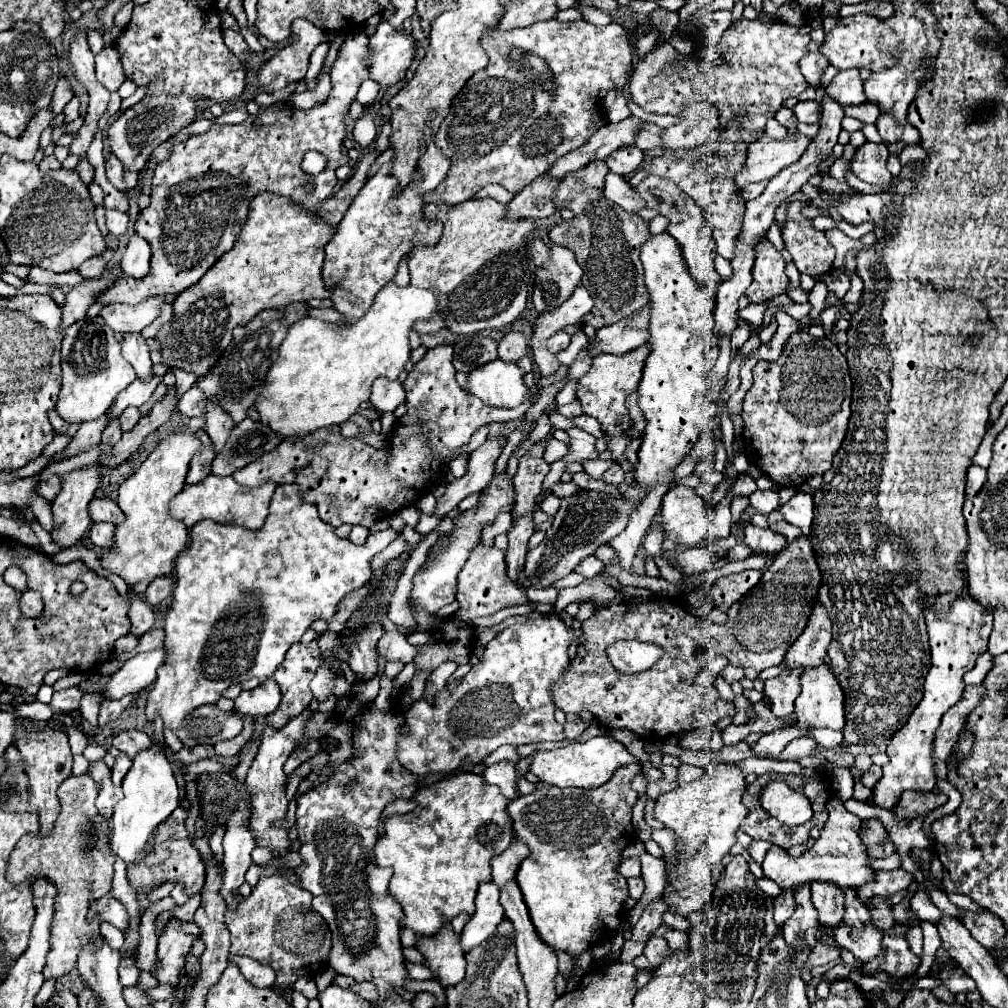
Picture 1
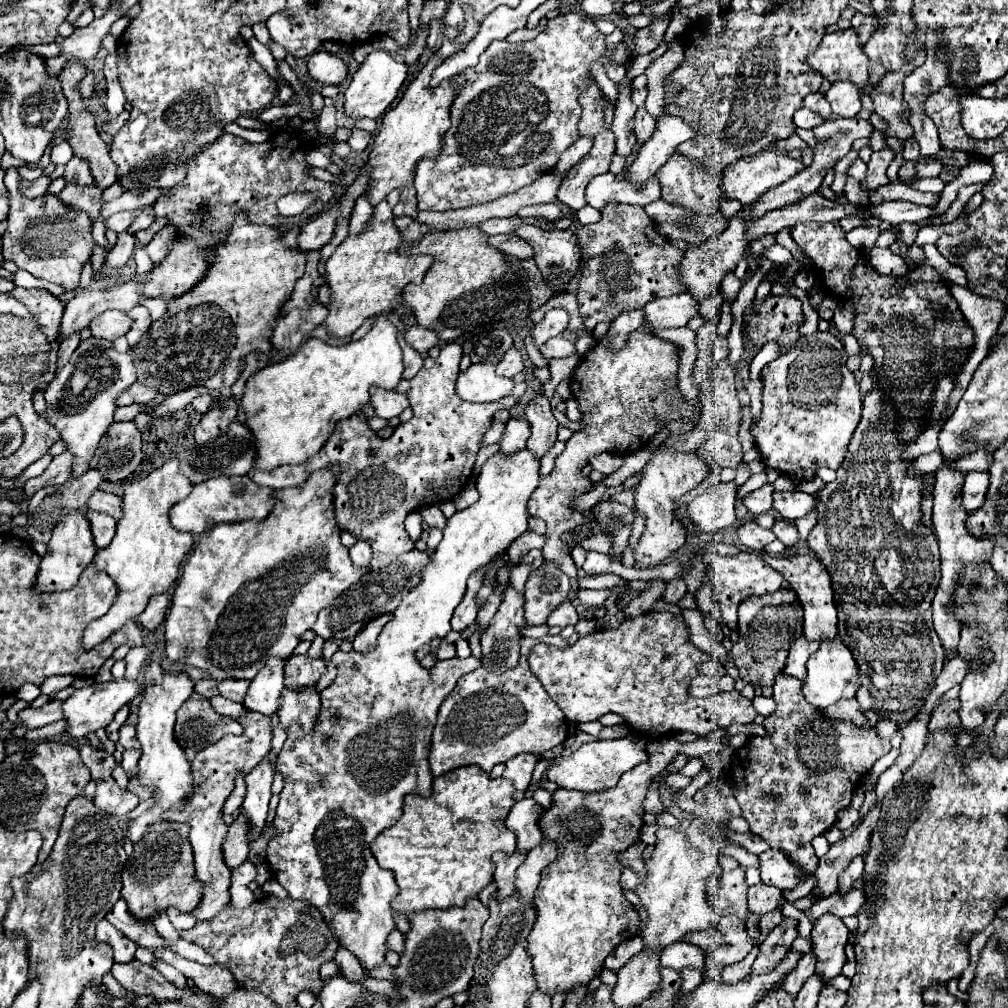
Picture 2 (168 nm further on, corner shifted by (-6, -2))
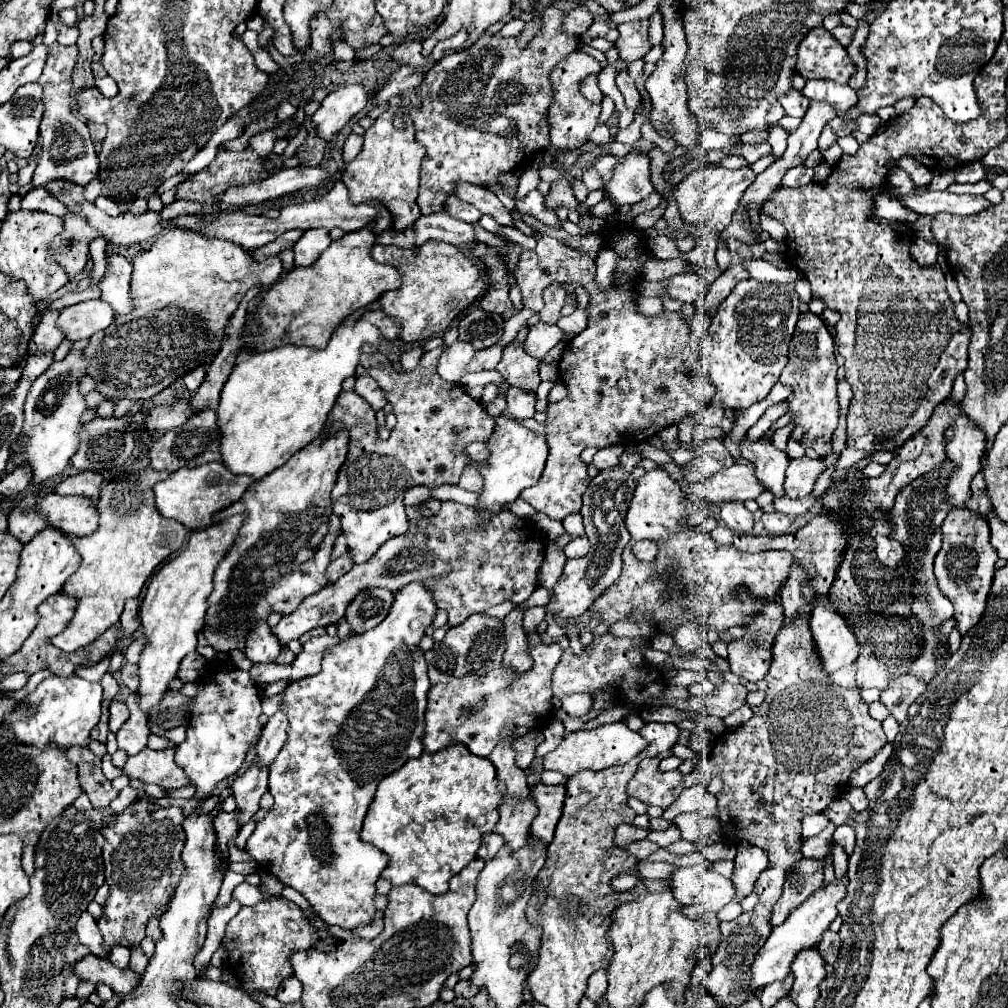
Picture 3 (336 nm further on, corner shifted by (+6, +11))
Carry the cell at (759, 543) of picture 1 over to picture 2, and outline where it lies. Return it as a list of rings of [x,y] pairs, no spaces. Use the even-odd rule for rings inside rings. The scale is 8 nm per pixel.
[[[748,520],[748,522],[744,522],[744,524],[738,528],[738,540],[740,540],[740,544],[744,544],[746,548],[760,552],[768,542],[776,540],[776,536],[774,536],[772,530],[766,530],[766,528],[758,526],[754,520]]]

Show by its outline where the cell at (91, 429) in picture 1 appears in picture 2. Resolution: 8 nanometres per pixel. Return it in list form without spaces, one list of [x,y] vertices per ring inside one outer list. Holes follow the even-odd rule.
[[[64,452],[60,456],[54,456],[52,462],[48,464],[48,468],[40,476],[36,476],[36,478],[32,478],[24,484],[24,494],[30,498],[44,486],[64,484],[68,478],[72,478],[70,466],[72,466],[72,456],[68,456],[68,452]]]

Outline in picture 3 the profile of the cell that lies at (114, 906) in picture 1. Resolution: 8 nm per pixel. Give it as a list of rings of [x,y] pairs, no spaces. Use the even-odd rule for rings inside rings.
[[[84,911],[76,923],[76,933],[78,933],[78,939],[82,945],[88,945],[90,951],[98,957],[106,957],[108,955],[108,949],[104,947],[104,939],[98,931],[98,923],[92,919],[92,915],[88,911]]]

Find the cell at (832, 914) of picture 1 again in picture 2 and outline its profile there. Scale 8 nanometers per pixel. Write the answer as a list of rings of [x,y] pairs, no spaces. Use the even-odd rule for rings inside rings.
[[[824,914],[812,928],[812,952],[816,956],[816,976],[826,986],[832,978],[842,974],[846,962],[844,946],[848,942],[848,928],[842,918]]]

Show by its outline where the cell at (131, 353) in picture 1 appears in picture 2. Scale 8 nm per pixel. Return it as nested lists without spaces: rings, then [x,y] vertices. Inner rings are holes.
[[[136,304],[136,306],[128,312],[128,316],[132,316],[132,320],[134,320],[130,332],[126,334],[128,344],[130,344],[130,348],[132,348],[132,346],[136,346],[136,342],[148,332],[148,328],[150,328],[150,324],[152,324],[152,318],[150,318],[150,312],[148,312],[142,304]]]

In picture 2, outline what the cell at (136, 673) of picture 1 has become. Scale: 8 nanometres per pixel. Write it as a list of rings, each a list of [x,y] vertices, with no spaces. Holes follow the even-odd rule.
[[[110,680],[108,684],[90,684],[90,686],[84,686],[80,690],[74,690],[72,696],[68,696],[62,704],[62,712],[64,712],[64,722],[66,722],[66,734],[74,740],[80,740],[80,738],[88,738],[88,734],[96,732],[98,728],[106,728],[116,710],[122,708],[124,704],[128,704],[134,696],[138,696],[142,690],[142,684],[140,680]]]

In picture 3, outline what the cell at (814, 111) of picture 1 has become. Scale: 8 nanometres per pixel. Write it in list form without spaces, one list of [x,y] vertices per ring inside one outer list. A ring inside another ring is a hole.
[[[790,89],[786,95],[780,95],[780,105],[784,107],[786,115],[792,115],[792,117],[804,117],[806,109],[808,109],[808,99],[796,91],[796,89]]]

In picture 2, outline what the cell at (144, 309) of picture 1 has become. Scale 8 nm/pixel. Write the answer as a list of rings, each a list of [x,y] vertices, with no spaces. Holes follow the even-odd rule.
[[[110,310],[100,314],[90,322],[90,332],[94,338],[102,340],[116,340],[118,336],[124,336],[132,326],[132,318],[126,312],[120,310]]]

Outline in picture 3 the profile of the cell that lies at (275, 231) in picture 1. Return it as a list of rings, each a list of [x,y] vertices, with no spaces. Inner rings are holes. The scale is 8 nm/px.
[[[180,227],[164,229],[152,249],[136,255],[132,265],[130,287],[134,311],[124,317],[118,315],[108,329],[92,335],[90,345],[84,349],[90,357],[88,373],[100,381],[98,391],[106,399],[150,399],[188,371],[194,371],[200,365],[210,365],[222,347],[230,317],[238,309],[246,291],[252,287],[270,287],[282,275],[282,261],[278,255],[256,261],[250,251],[228,239],[216,239]]]

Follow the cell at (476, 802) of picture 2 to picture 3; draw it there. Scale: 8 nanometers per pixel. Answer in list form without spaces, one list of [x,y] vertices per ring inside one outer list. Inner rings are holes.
[[[450,745],[438,753],[424,751],[422,757],[408,759],[398,771],[380,781],[376,797],[364,819],[360,839],[372,843],[390,857],[382,877],[392,885],[416,883],[432,895],[444,895],[448,891],[450,877],[460,873],[476,857],[482,835],[492,833],[502,799],[504,795],[498,791],[496,769],[488,759],[472,755],[464,745]]]

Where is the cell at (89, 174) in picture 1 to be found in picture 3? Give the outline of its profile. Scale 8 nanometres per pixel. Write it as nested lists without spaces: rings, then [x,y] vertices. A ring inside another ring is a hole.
[[[38,187],[36,191],[28,191],[26,197],[22,199],[22,209],[38,209],[38,211],[48,211],[54,215],[68,215],[68,209],[64,207],[64,203],[56,203],[56,199],[52,199],[48,195],[46,187]]]

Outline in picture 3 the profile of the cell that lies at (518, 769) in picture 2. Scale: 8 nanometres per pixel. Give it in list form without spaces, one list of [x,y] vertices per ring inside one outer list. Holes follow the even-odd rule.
[[[532,729],[532,731],[528,731],[526,735],[522,735],[520,739],[516,739],[516,741],[512,743],[512,749],[516,751],[516,765],[518,765],[520,769],[526,769],[526,767],[532,763],[534,755],[536,755],[536,747],[538,747],[542,741],[544,741],[542,731],[540,731],[540,729]]]

